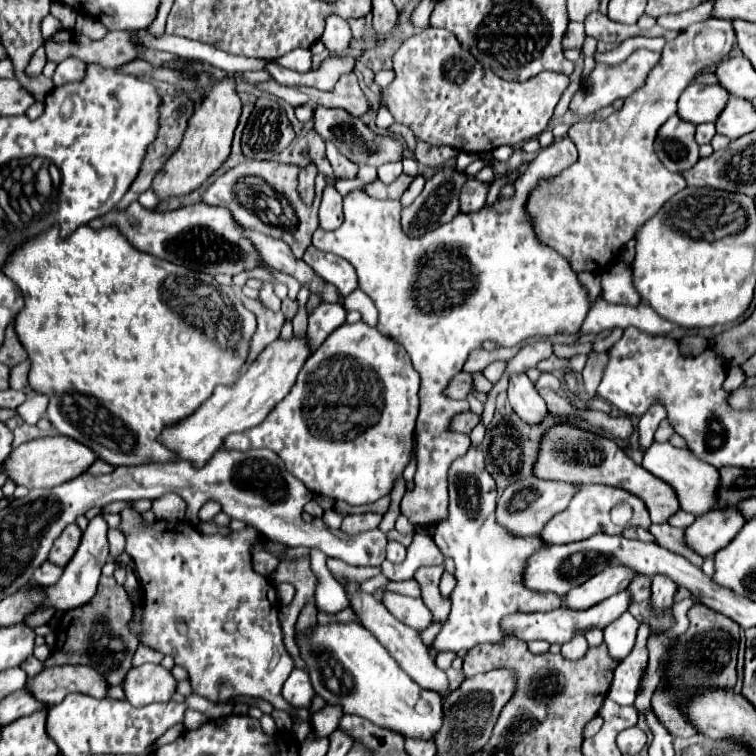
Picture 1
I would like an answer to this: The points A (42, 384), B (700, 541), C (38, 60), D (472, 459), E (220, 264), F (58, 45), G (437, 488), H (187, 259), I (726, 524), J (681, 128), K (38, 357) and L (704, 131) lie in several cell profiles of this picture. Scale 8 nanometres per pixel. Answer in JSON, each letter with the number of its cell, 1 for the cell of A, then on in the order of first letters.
{"A":1,"B":2,"C":3,"D":4,"E":5,"F":6,"G":7,"H":5,"I":2,"J":8,"K":1,"L":9}

